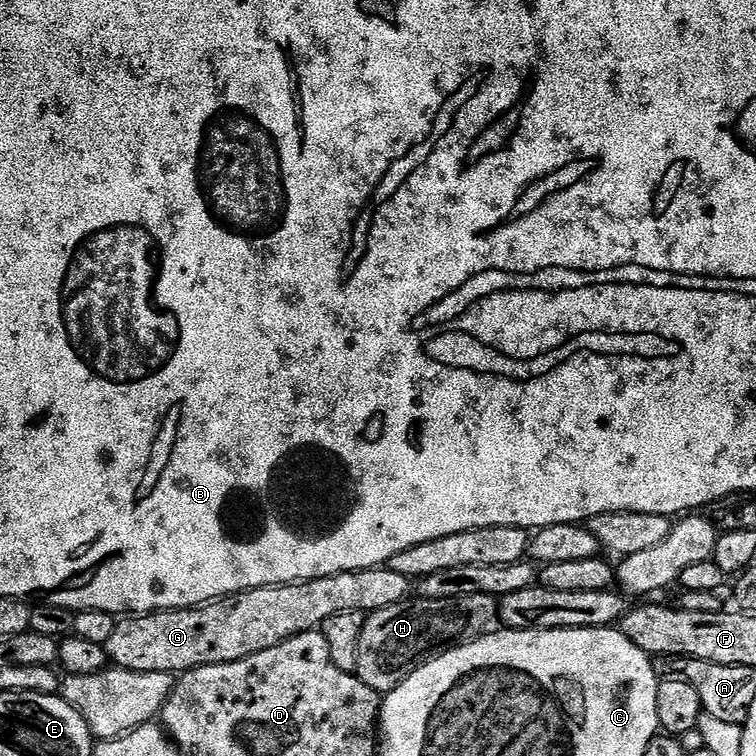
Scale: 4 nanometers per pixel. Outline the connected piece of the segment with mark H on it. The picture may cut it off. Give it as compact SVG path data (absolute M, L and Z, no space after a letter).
M462 594L462 598L437 600L409 598L367 613L362 639L358 641L358 666L354 675L375 692L387 694L426 662L501 628L500 601L494 596Z

